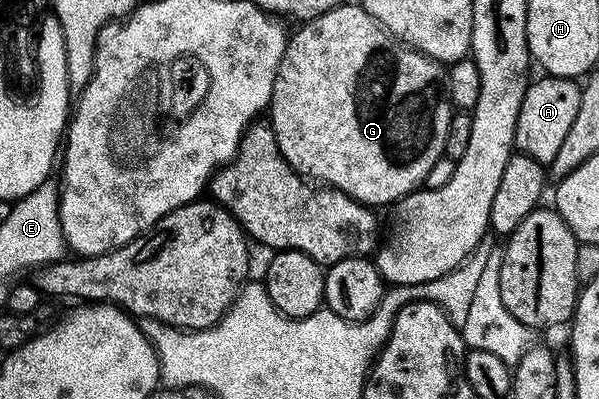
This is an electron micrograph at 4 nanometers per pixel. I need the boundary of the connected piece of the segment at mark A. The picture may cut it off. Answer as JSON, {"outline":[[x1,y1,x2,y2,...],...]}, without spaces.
{"outline":[[569,76,541,77,529,85,524,94,524,102,520,106,520,114,516,122,514,146,519,153,531,156,536,162,548,166,552,158,560,151,560,145,576,119,576,110,580,110,580,94,582,93,579,81]]}

